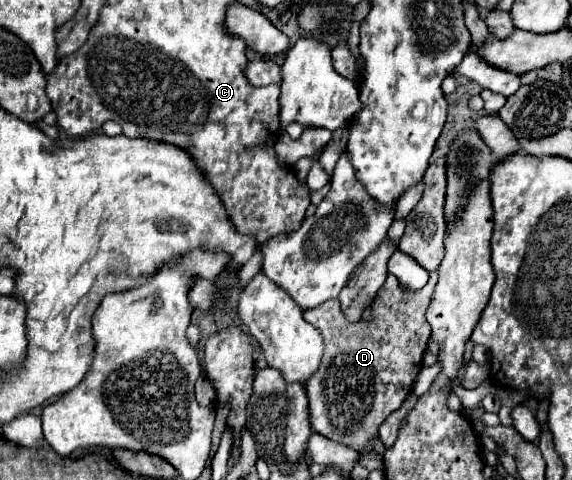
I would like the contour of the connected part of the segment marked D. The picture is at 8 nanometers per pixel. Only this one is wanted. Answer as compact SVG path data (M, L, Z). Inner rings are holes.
M431 273L423 289L405 293L399 289L397 281L385 281L373 301L371 323L347 321L337 299L303 313L305 321L321 331L325 343L321 365L305 383L311 409L311 429L315 433L321 433L335 443L343 443L361 455L373 451L369 441L379 439L379 425L403 405L423 367L423 353L431 337L425 311L435 283L437 273Z

